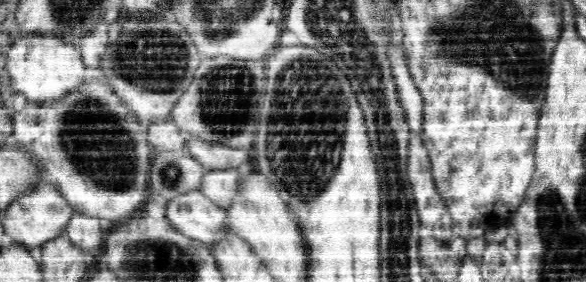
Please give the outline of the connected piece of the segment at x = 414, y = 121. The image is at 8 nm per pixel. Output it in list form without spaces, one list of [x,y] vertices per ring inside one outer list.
[[[392,49],[390,52],[390,62],[396,68],[394,76],[396,76],[396,84],[398,84],[398,93],[402,98],[402,106],[406,109],[408,114],[408,122],[411,132],[420,132],[422,126],[422,98],[406,70],[406,63],[404,63],[403,50],[398,52]]]

